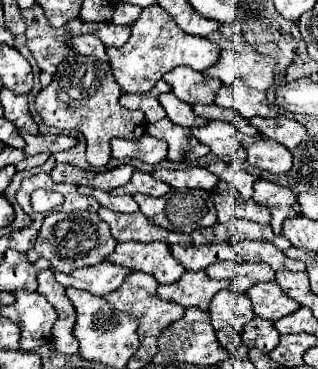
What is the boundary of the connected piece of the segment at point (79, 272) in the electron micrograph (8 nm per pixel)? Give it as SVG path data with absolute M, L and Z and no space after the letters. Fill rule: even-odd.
M103 262L97 266L89 266L89 268L77 268L71 274L55 272L55 280L65 288L73 286L79 290L87 290L95 296L105 296L105 294L117 290L123 284L127 274L129 274L127 268Z

